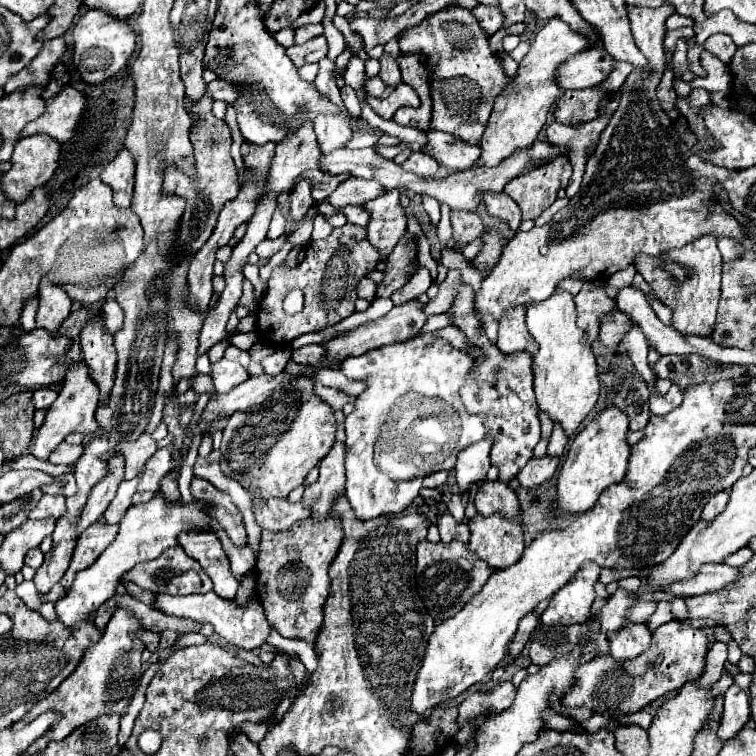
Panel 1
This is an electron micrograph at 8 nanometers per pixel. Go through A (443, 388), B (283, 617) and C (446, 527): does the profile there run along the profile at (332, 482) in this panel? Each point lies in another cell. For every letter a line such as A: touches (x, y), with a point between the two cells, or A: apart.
A: touches (345, 468)
B: touches (319, 518)
C: apart

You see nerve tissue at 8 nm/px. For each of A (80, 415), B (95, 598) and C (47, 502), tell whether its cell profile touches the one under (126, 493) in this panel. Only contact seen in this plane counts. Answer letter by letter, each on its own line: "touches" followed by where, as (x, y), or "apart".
A: apart
B: touches (124, 513)
C: apart

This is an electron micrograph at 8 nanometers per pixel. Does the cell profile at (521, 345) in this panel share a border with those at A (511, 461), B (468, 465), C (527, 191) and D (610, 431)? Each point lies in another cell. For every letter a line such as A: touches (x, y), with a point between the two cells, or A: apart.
A: touches (511, 354)
B: apart
C: apart
D: apart

